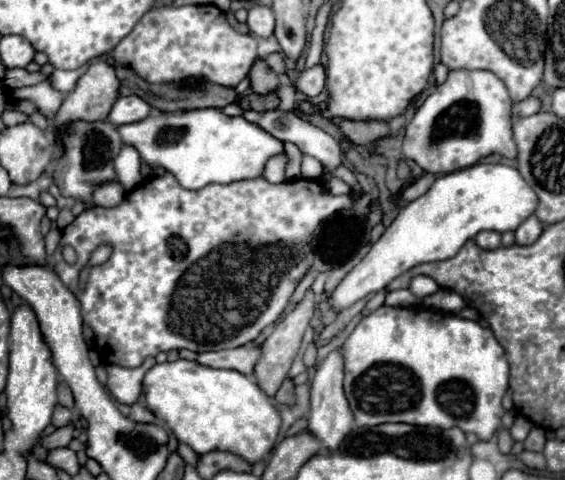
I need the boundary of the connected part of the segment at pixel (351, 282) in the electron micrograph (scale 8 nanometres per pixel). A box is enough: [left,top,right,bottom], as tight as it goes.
[329,164,539,312]

